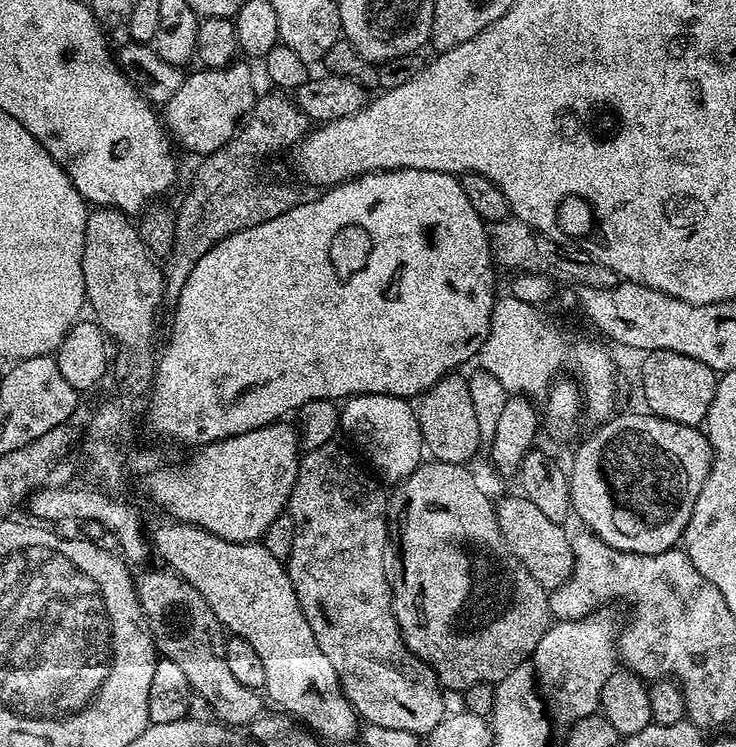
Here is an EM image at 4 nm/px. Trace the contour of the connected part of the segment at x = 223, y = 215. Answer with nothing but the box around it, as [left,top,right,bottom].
[162,90,309,302]

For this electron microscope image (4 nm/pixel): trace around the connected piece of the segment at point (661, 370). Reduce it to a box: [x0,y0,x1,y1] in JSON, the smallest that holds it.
[640,350,718,428]

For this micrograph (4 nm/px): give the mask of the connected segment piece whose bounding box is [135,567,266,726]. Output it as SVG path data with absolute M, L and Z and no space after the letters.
M152 568L149 572L135 577L138 602L142 606L145 618L148 619L148 629L152 631L152 640L156 644L157 653L165 660L172 660L184 671L186 682L190 682L193 693L206 698L206 702L212 708L213 717L219 723L225 726L252 725L265 711L265 697L257 689L242 686L242 682L238 682L234 678L234 674L230 674L230 666L226 666L224 657L226 640L223 635L216 636L216 632L221 631L220 623L214 610L210 610L210 606L206 606L206 598L202 598L202 594L198 594L198 590L194 590L194 586L190 586L190 582L186 582L175 572L160 568Z

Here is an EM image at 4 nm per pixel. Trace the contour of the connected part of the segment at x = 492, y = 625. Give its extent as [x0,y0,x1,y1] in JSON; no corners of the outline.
[391,459,550,694]

